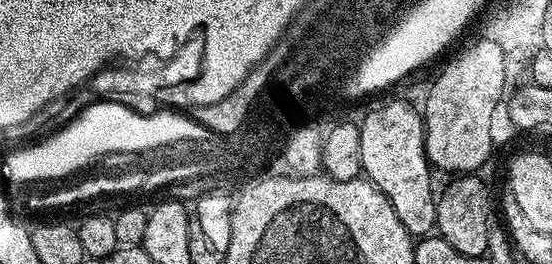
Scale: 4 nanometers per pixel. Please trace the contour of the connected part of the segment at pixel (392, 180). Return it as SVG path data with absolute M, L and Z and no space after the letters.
M391 101L380 109L375 109L364 121L358 122L361 135L361 167L362 176L381 190L385 199L393 203L393 211L397 211L397 219L406 227L412 238L422 239L435 229L436 190L431 190L432 166L427 160L427 144L423 134L423 115L407 101Z

